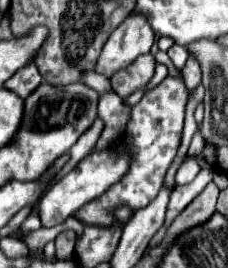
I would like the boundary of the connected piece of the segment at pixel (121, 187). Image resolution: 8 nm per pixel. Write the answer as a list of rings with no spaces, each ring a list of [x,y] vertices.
[[[182,71],[178,75],[168,75],[160,85],[156,85],[152,91],[146,91],[140,103],[132,107],[132,117],[126,125],[124,139],[130,143],[134,151],[134,161],[128,171],[128,175],[112,185],[100,199],[94,199],[82,211],[78,211],[74,217],[82,219],[86,223],[98,223],[98,225],[110,225],[112,221],[112,209],[116,205],[130,205],[134,211],[140,207],[146,207],[154,195],[158,195],[166,171],[172,165],[180,139],[182,139],[182,125],[184,125],[184,107],[188,101],[188,89],[182,77]]]

